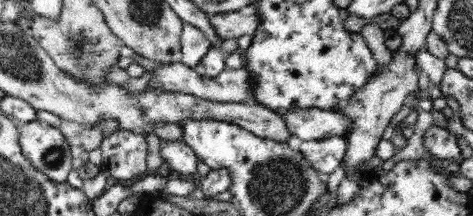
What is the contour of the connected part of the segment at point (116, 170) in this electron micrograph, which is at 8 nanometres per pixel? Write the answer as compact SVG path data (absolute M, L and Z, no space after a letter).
M115 131L102 140L100 148L103 162L101 162L99 171L111 176L112 180L129 180L147 172L147 141L143 135Z

